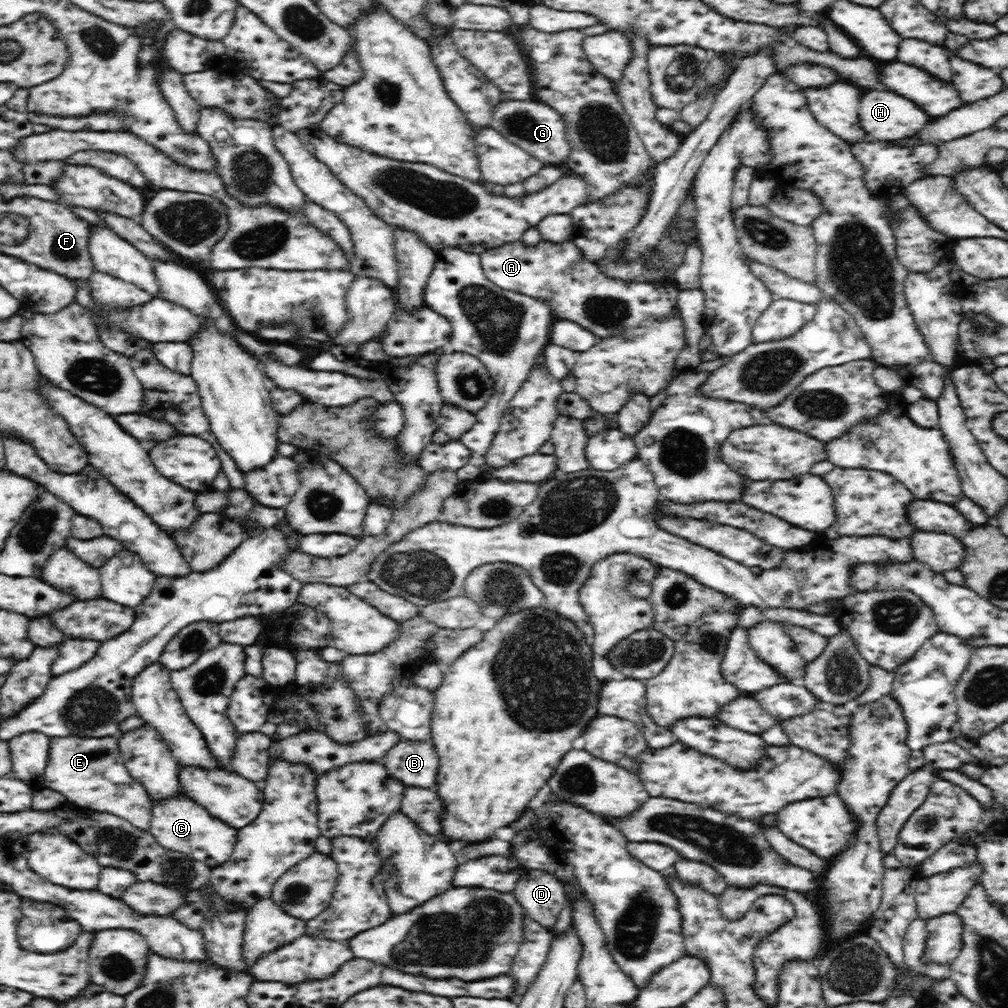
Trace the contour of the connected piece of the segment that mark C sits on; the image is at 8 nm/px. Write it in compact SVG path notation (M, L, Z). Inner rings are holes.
M172 795L169 799L154 801L149 831L156 841L168 850L189 855L193 860L216 868L230 861L236 846L237 830L212 816L206 808L184 795Z

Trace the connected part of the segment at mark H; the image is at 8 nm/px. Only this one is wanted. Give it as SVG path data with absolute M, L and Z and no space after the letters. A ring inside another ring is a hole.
M874 90L874 92L866 92L860 100L860 124L876 140L896 142L896 140L912 138L924 128L926 122L928 122L928 116L920 106L916 106L912 100L906 100L904 96L898 96L894 92Z

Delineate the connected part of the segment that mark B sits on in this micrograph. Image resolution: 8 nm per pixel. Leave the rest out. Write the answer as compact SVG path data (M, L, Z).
M401 740L375 762L383 764L386 770L405 786L424 788L436 786L438 756L430 740Z

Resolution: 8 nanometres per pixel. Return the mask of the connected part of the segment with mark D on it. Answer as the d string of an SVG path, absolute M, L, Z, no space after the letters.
M524 868L512 894L517 902L526 909L527 916L551 930L559 919L560 911L568 902L562 883L553 874L542 870Z

